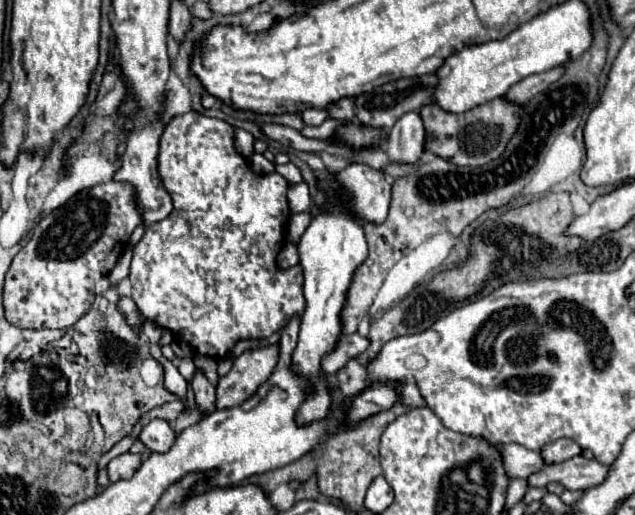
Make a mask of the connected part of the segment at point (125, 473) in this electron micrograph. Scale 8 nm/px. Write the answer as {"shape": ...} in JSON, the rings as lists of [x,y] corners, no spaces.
{"shape":[[[121,454],[117,458],[113,458],[107,466],[107,474],[109,474],[109,480],[121,480],[121,478],[131,478],[137,468],[141,466],[141,458],[137,454]]]}

